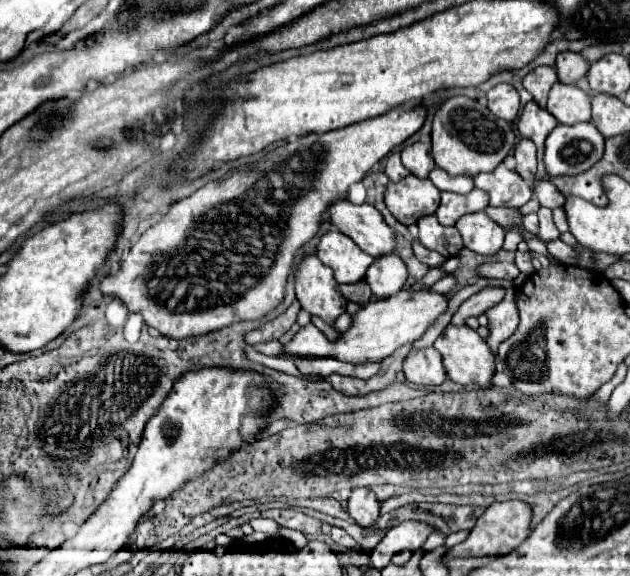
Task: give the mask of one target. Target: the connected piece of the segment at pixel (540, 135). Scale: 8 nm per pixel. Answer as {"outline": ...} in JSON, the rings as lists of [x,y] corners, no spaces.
{"outline":[[[531,100],[529,104],[525,104],[525,108],[523,108],[521,116],[519,116],[519,122],[517,122],[519,132],[525,138],[529,138],[529,140],[535,142],[537,152],[539,152],[539,158],[543,156],[543,142],[545,142],[545,138],[551,134],[551,130],[555,126],[557,126],[555,116],[551,116],[535,100]]]}

